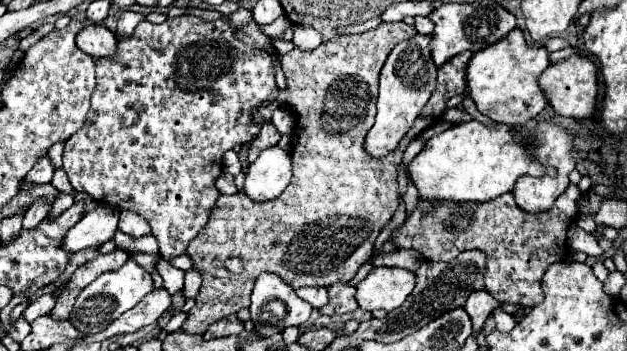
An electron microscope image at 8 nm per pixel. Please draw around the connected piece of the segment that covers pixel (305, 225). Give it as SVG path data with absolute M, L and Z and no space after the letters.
M381 22L373 30L339 36L331 42L323 42L315 50L293 48L291 52L281 56L281 68L287 78L287 88L291 90L287 106L297 116L297 124L295 124L297 140L291 152L293 168L295 168L293 180L287 186L287 190L279 198L273 198L271 202L253 201L244 192L219 196L207 226L191 240L187 248L187 254L193 258L195 268L203 274L203 286L195 296L195 308L189 310L189 318L185 320L183 330L187 330L189 334L203 334L213 322L227 318L231 314L237 314L241 308L249 308L251 290L255 286L255 278L261 272L277 272L295 290L301 286L329 288L335 282L349 282L357 274L359 266L373 256L373 244L379 232L387 226L387 222L393 218L399 206L397 168L401 164L405 148L425 128L433 126L435 118L439 120L443 116L445 104L449 98L453 98L455 94L465 94L467 90L465 70L471 60L469 50L463 54L457 54L437 70L435 94L431 94L427 106L423 108L423 114L419 114L419 118L415 120L413 130L409 130L403 136L403 142L399 142L399 146L383 158L371 158L367 154L363 142L365 142L367 130L375 122L375 98L379 88L379 72L389 52L393 50L393 46L399 44L401 40L409 40L415 34L417 34L415 26L409 26L405 22L393 22L393 24Z

